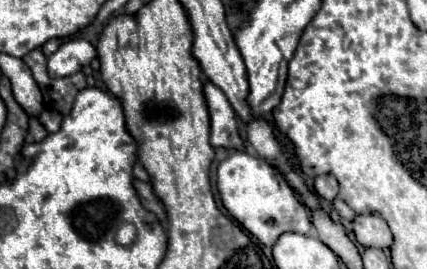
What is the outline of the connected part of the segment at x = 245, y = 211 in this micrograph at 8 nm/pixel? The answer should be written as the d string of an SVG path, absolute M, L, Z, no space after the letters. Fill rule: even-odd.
M233 152L217 168L217 188L227 212L269 248L283 232L307 234L311 230L309 212L301 206L281 174L263 158L255 158L247 152Z

